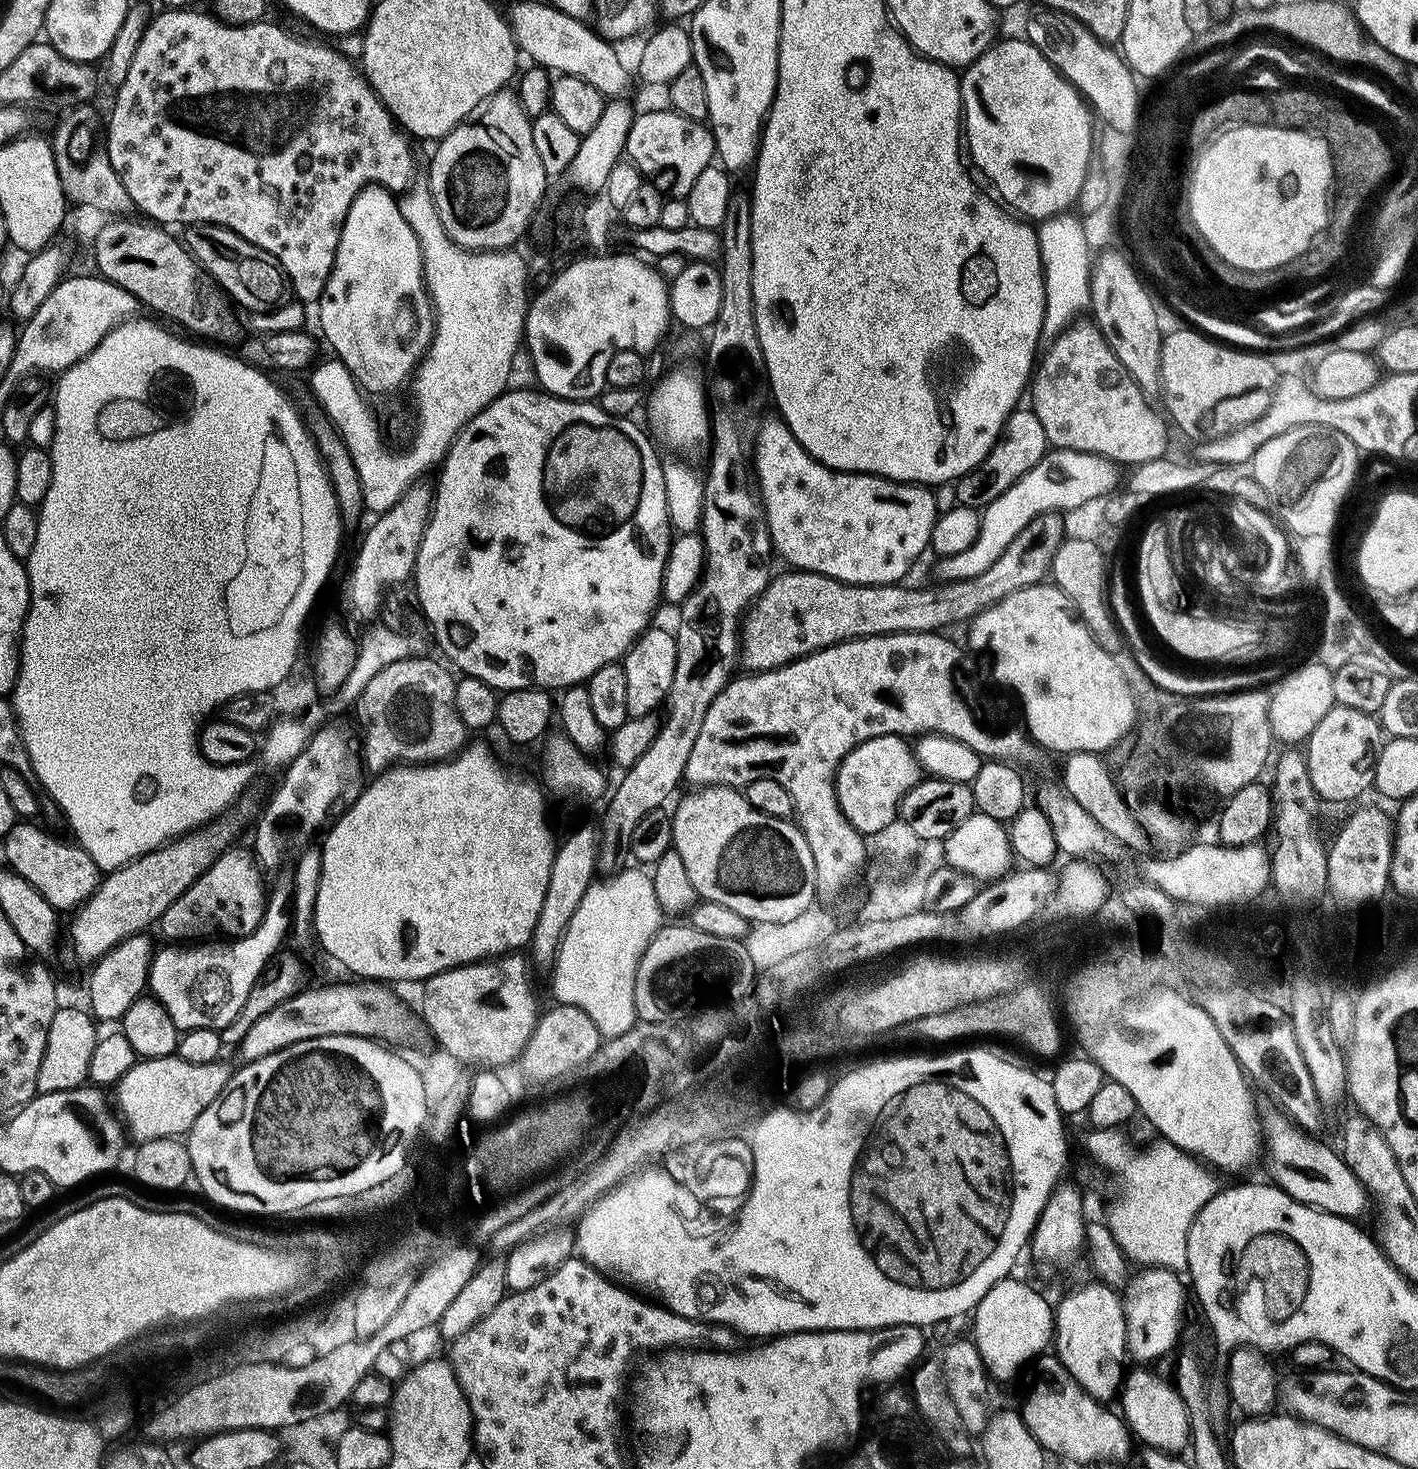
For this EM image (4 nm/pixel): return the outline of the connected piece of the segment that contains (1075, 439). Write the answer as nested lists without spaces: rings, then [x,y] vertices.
[[[1077,319],[1047,347],[1048,353],[1045,356],[1043,353],[1030,381],[1030,407],[1038,414],[1038,422],[1042,422],[1042,430],[1046,430],[1046,438],[1053,449],[1069,448],[1075,452],[1105,456],[1120,466],[1145,464],[1159,460],[1167,453],[1164,451],[1168,448],[1169,421],[1156,413],[1155,406],[1148,401],[1151,399],[1134,382],[1122,362],[1118,362],[1114,350],[1091,319]]]

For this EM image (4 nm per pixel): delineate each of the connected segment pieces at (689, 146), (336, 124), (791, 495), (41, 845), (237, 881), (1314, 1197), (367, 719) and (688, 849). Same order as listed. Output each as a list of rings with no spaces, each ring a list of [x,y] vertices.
[[[644,112],[635,117],[630,126],[630,134],[624,147],[627,159],[636,164],[644,164],[648,172],[660,172],[669,168],[676,175],[677,193],[686,194],[694,186],[698,174],[713,163],[716,156],[716,143],[712,129],[707,123],[691,120],[682,114],[665,112]]]
[[[163,10],[157,11],[152,17],[152,21],[146,26],[142,34],[142,40],[138,42],[138,48],[134,50],[134,62],[130,62],[130,70],[126,74],[126,82],[122,82],[122,86],[115,89],[114,96],[116,101],[112,104],[112,117],[108,120],[108,136],[106,143],[109,152],[110,164],[121,179],[122,185],[125,186],[127,194],[133,200],[137,209],[145,212],[143,214],[149,221],[155,222],[161,226],[173,226],[172,224],[180,224],[179,226],[191,226],[193,224],[215,224],[217,228],[229,228],[234,230],[234,234],[238,234],[242,238],[246,238],[246,242],[254,242],[254,246],[258,246],[262,250],[266,250],[280,264],[280,269],[284,271],[284,275],[288,277],[290,292],[297,301],[305,306],[315,305],[320,299],[322,290],[327,282],[328,275],[331,274],[331,268],[335,262],[335,252],[338,248],[339,234],[342,230],[343,220],[346,218],[347,211],[350,210],[351,202],[354,201],[355,195],[368,184],[380,184],[393,194],[401,194],[409,191],[414,183],[412,171],[415,170],[416,164],[412,161],[412,152],[408,149],[410,143],[409,137],[405,135],[395,118],[386,110],[386,106],[378,98],[378,94],[368,85],[368,80],[362,75],[361,69],[357,67],[351,59],[342,53],[342,51],[331,48],[328,44],[319,44],[316,40],[303,40],[300,36],[291,36],[284,28],[279,28],[276,24],[266,24],[267,22],[259,22],[252,24],[229,24],[216,18],[215,15],[204,12],[192,12],[193,10]]]
[[[779,418],[768,420],[757,427],[754,432],[754,447],[750,452],[750,464],[754,469],[754,484],[758,489],[760,503],[764,506],[764,517],[768,523],[768,533],[772,535],[772,546],[777,557],[785,560],[785,565],[802,572],[817,572],[840,580],[844,584],[891,584],[895,585],[912,568],[912,563],[923,554],[932,543],[932,531],[936,525],[938,507],[936,496],[931,487],[923,484],[902,484],[898,480],[887,480],[884,476],[872,476],[868,472],[839,472],[836,468],[827,468],[821,460],[815,460],[810,453],[801,446],[798,438],[784,425]]]
[[[17,822],[12,829],[2,838],[4,844],[4,856],[8,859],[7,867],[18,873],[50,906],[58,910],[75,910],[92,895],[94,891],[94,880],[91,880],[90,869],[84,865],[88,857],[87,852],[75,843],[67,844],[48,832],[43,832],[36,822]]]
[[[233,846],[228,849],[227,852],[222,853],[220,857],[214,862],[214,866],[210,866],[210,870],[206,870],[202,875],[199,876],[195,882],[192,883],[189,888],[183,892],[179,898],[172,903],[168,907],[166,911],[164,911],[159,918],[158,928],[161,928],[162,931],[165,932],[166,935],[169,936],[169,941],[172,942],[196,942],[201,938],[237,938],[237,937],[245,937],[250,935],[255,928],[263,922],[263,914],[265,911],[265,903],[266,903],[266,888],[264,890],[264,876],[265,873],[262,871],[255,855],[251,851],[248,852],[244,848],[240,848],[241,846]]]
[[[1279,1110],[1263,1113],[1262,1140],[1266,1145],[1266,1156],[1272,1163],[1272,1176],[1277,1188],[1290,1198],[1318,1208],[1321,1212],[1329,1212],[1345,1218],[1360,1218],[1370,1208],[1370,1197],[1364,1183],[1348,1169],[1343,1155],[1335,1148],[1327,1148],[1319,1144],[1316,1138],[1303,1132],[1297,1124]]]
[[[411,654],[404,660],[391,662],[390,665],[378,671],[378,674],[367,683],[366,688],[362,691],[361,696],[356,702],[354,713],[356,713],[357,722],[360,723],[360,732],[358,728],[359,739],[360,736],[364,739],[364,764],[370,771],[372,771],[372,774],[379,774],[383,772],[385,768],[391,768],[398,764],[434,764],[441,760],[450,760],[457,752],[461,751],[461,749],[469,743],[468,736],[470,736],[470,729],[464,725],[462,718],[458,718],[458,710],[454,706],[456,681],[457,677],[455,675],[451,676],[451,674],[448,673],[438,661],[431,660],[428,656],[417,656],[417,654]]]
[[[714,786],[713,788],[692,790],[692,793],[690,793],[689,796],[677,806],[676,812],[673,811],[671,813],[671,818],[672,848],[678,854],[678,858],[682,858],[683,864],[686,865],[686,874],[690,874],[690,882],[694,882],[694,890],[696,891],[697,897],[699,897],[701,901],[709,900],[710,902],[718,902],[720,904],[720,890],[712,890],[712,870],[706,870],[706,868],[720,868],[718,860],[722,860],[722,854],[726,854],[726,848],[724,848],[724,844],[726,844],[728,840],[734,840],[734,836],[736,836],[736,834],[740,834],[740,832],[736,832],[736,830],[740,830],[740,828],[744,828],[744,826],[750,826],[750,824],[764,822],[764,820],[762,820],[762,810],[754,810],[754,806],[750,806],[750,802],[745,798],[743,791],[734,788],[727,788],[726,786]]]

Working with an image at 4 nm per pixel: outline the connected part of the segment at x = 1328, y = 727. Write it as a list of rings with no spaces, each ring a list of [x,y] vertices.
[[[1333,706],[1326,714],[1326,718],[1322,718],[1322,722],[1318,722],[1318,726],[1314,726],[1314,730],[1306,741],[1310,782],[1314,782],[1316,795],[1324,802],[1328,802],[1328,800],[1352,800],[1355,796],[1362,795],[1367,788],[1371,789],[1376,769],[1376,755],[1379,754],[1381,747],[1382,729],[1379,719],[1375,715],[1353,708]]]

